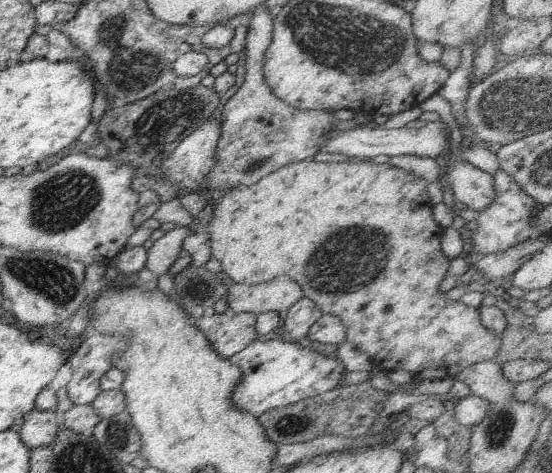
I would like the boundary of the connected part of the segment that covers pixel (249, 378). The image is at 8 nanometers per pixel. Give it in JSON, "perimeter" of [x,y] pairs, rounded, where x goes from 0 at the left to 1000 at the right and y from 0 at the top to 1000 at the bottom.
{"perimeter":[[[507,715],[462,717],[442,740],[420,751],[415,763],[429,774],[437,810],[429,820],[431,860],[446,865],[466,886],[478,871],[553,848],[605,825],[625,801],[629,782],[605,751],[580,751],[556,723],[520,725]]]}

